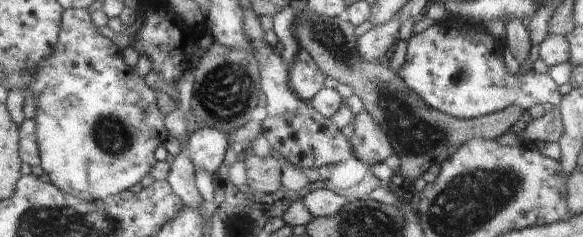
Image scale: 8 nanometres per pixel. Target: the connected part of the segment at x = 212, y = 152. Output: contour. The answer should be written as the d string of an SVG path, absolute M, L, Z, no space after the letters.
M197 129L189 134L185 143L185 153L192 161L194 171L199 168L213 172L226 162L224 157L228 148L229 134L216 129Z

